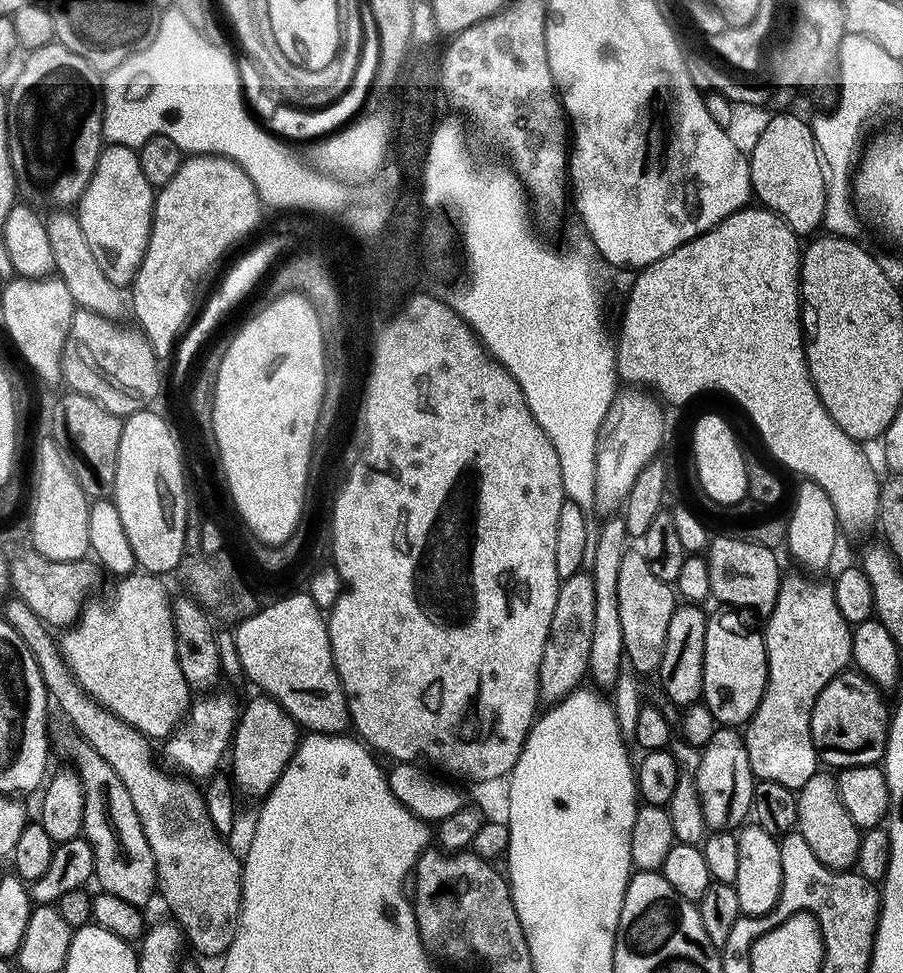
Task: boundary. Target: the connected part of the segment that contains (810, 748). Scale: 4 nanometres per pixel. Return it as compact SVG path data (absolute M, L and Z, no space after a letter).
M785 575L773 612L762 628L768 651L768 684L762 702L743 729L750 770L757 781L776 782L799 790L818 770L810 718L814 702L835 676L853 663L853 629L838 614L831 583Z

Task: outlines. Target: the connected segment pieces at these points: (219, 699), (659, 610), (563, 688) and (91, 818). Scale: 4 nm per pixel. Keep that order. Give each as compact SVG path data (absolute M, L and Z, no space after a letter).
M216 694L201 695L204 696L201 700L193 699L187 716L180 721L180 727L163 741L163 763L188 778L207 778L213 775L219 769L216 767L220 764L220 755L229 751L232 733L236 731L238 704L236 708L230 697L212 695Z
M625 551L622 558L622 571L618 574L618 615L622 617L622 642L624 655L628 657L634 670L641 677L659 673L662 662L662 650L666 642L666 629L670 626L670 614L678 607L678 597L671 583L662 581L654 570L650 570L650 562L646 562L643 551Z
M587 571L575 572L570 578L561 580L558 602L554 602L554 618L550 618L550 634L546 638L546 650L542 650L540 663L540 699L545 705L565 700L571 692L585 683L590 662L590 645L594 634L594 582Z
M71 726L55 729L54 744L60 747L60 752L64 756L69 756L71 767L80 775L82 782L82 794L84 795L84 830L83 839L88 841L94 854L95 883L100 883L99 887L105 892L114 894L118 898L123 898L125 902L130 902L137 906L144 906L151 896L157 891L156 887L156 867L154 866L154 854L150 850L150 842L146 842L146 834L142 830L142 822L138 822L138 810L134 810L134 801L130 799L130 793L126 786L122 786L122 780L106 762L102 755L98 754L91 745L79 735Z

